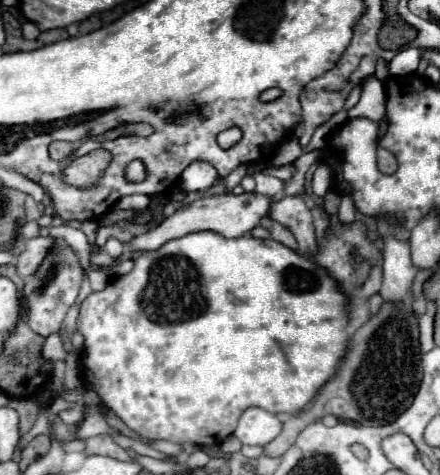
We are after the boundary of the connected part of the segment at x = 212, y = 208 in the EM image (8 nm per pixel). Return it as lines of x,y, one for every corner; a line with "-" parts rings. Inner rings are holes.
257,193
209,195
209,197
203,197
189,205
179,207
171,217
165,217
157,227
153,227
149,231
149,235
135,235
125,245
131,251
153,251
171,239
177,239
177,237
183,237
189,233
197,233
197,231
215,231
223,237
241,237
259,225
261,217
265,217
269,213
269,205
271,205
271,201

